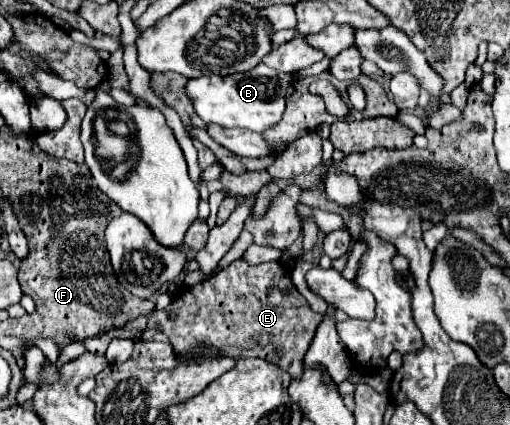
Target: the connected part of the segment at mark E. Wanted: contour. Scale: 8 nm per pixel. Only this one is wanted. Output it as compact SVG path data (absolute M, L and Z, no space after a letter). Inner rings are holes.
M235 259L227 269L219 271L215 277L209 277L207 281L189 287L189 289L181 289L171 305L163 311L153 311L153 315L147 317L137 317L133 321L129 321L123 329L115 329L109 333L103 333L99 337L93 339L85 339L85 347L89 353L95 355L103 355L109 341L113 337L123 337L123 339L135 339L137 331L145 331L145 329L157 329L161 333L165 333L175 349L175 353L185 353L191 351L191 357L201 357L201 353L205 349L221 349L221 357L261 357L267 359L269 363L279 365L281 369L285 369L291 377L301 377L303 371L303 357L307 353L307 349L311 347L313 335L317 325L321 323L323 315L315 313L305 299L301 297L301 293L295 289L293 281L291 281L291 273L287 271L287 267L281 261L271 261L271 263L261 263L261 265L247 265L243 259Z

